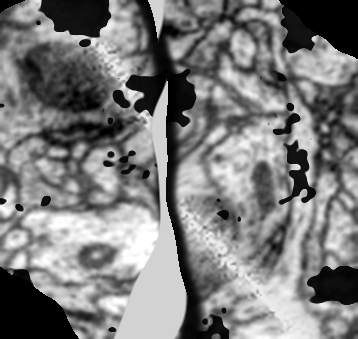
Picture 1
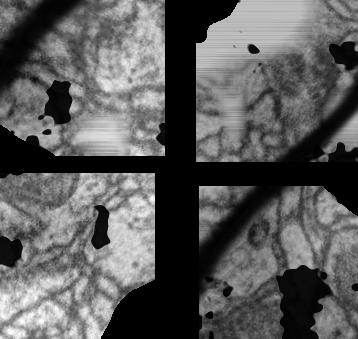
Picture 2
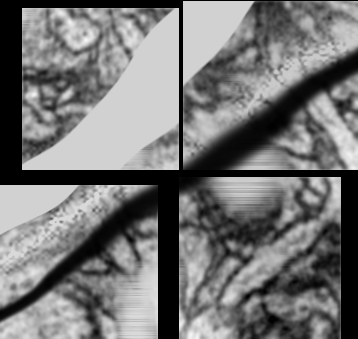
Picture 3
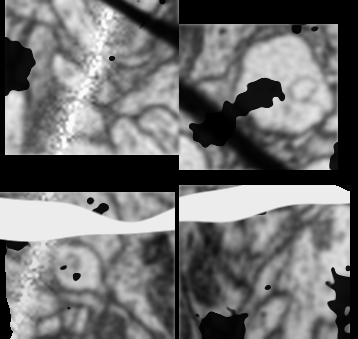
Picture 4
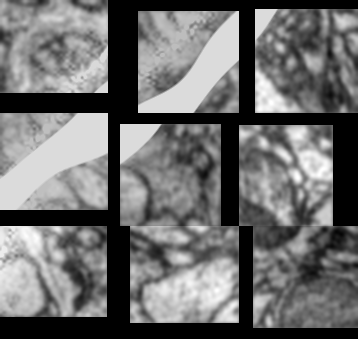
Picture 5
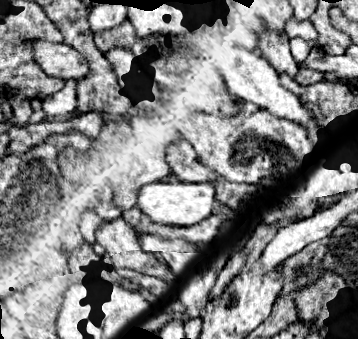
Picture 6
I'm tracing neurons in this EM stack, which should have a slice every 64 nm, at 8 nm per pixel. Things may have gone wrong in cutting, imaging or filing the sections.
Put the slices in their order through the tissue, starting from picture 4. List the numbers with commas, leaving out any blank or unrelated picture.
4, 6, 3, 1, 2, 5

